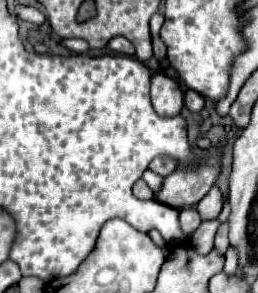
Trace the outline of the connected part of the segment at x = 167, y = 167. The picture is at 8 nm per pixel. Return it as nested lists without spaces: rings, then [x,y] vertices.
[[[159,157],[159,159],[153,159],[153,161],[151,161],[149,169],[155,171],[157,175],[161,175],[161,177],[167,177],[167,175],[171,175],[171,173],[177,169],[177,163],[175,163],[173,159]]]

